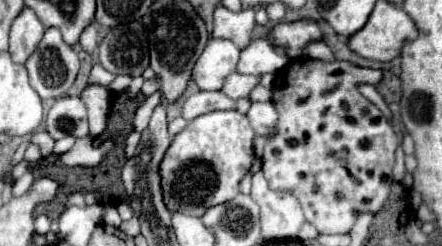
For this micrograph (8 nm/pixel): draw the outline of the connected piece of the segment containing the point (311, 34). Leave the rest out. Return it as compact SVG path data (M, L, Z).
M315 19L277 23L269 31L271 47L283 49L289 59L299 59L305 47L315 41L323 41L323 31Z

